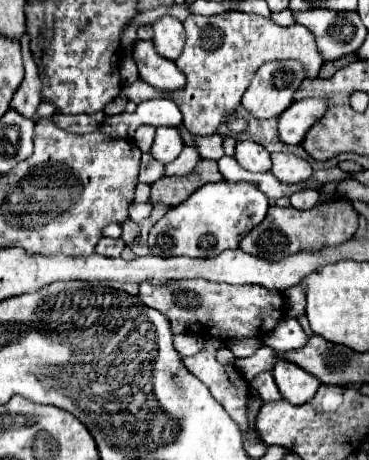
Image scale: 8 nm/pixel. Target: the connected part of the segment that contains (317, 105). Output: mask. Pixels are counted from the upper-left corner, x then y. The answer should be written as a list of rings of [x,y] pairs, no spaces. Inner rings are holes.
[[[303,99],[293,101],[285,113],[277,119],[277,139],[285,145],[299,145],[303,141],[303,135],[309,131],[309,127],[323,117],[327,109],[327,101],[323,99]]]

